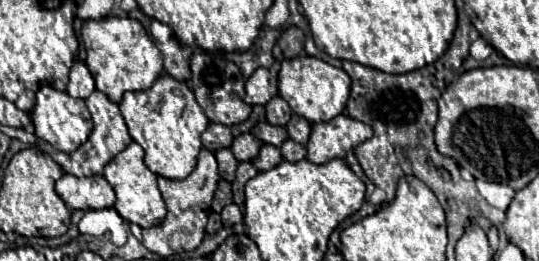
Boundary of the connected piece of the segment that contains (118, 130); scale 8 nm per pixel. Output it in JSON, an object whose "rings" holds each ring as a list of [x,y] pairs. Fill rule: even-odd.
{"rings":[[[93,91],[91,97],[87,97],[85,102],[89,111],[91,111],[91,119],[93,119],[93,131],[91,131],[91,135],[89,135],[89,145],[93,147],[95,155],[75,153],[75,155],[73,155],[75,159],[73,159],[71,153],[61,153],[61,151],[51,149],[53,161],[57,161],[65,173],[75,175],[75,177],[81,177],[81,175],[85,175],[85,177],[101,175],[103,169],[105,169],[105,165],[107,165],[115,155],[119,155],[119,153],[133,141],[131,135],[129,135],[129,131],[127,131],[127,125],[125,125],[121,113],[119,113],[117,103],[109,101],[109,99],[107,99],[103,93],[99,93],[99,91]],[[81,157],[91,157],[91,159],[81,159]]]}

